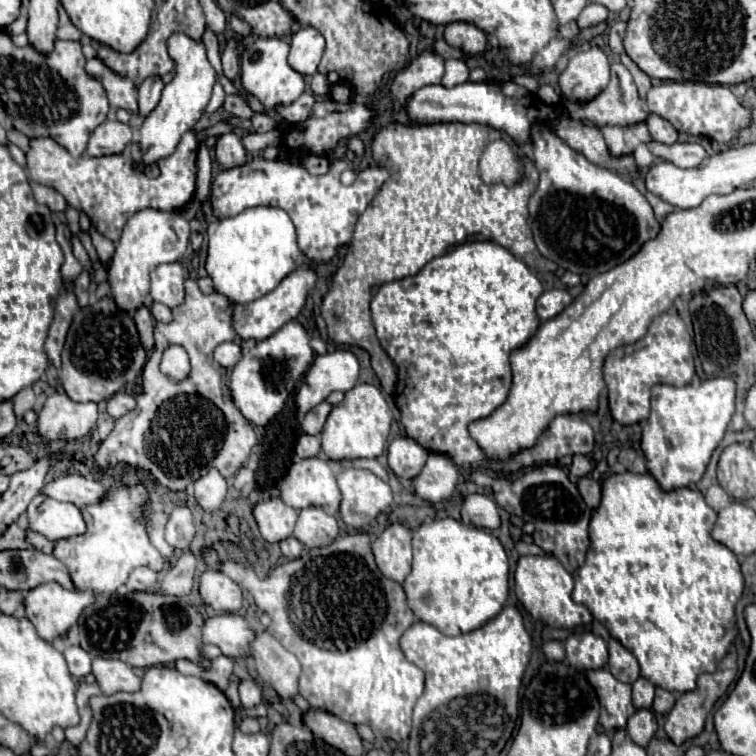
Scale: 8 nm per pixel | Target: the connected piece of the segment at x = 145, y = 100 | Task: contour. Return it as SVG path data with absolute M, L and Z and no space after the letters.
M146 78L140 84L140 118L146 118L156 108L162 88L164 88L162 78Z

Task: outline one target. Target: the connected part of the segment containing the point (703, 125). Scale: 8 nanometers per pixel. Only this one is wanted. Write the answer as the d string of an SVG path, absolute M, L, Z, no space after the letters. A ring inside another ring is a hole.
M656 82L648 92L648 112L662 116L678 132L706 136L720 144L728 144L752 122L750 108L742 106L728 86L706 82Z

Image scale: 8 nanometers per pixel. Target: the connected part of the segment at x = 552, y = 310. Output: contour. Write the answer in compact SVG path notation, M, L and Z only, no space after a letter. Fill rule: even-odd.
M548 290L536 300L536 314L540 322L546 322L556 314L560 314L570 302L572 302L572 296L566 290Z

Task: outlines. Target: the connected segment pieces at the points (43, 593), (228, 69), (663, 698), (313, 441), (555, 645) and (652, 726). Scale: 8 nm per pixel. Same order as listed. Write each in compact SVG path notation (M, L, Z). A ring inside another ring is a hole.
M56 582L40 584L40 586L32 588L32 590L28 590L28 594L24 598L26 618L34 624L38 636L44 638L46 642L52 642L58 636L66 634L78 622L80 612L92 602L96 602L96 594L92 594L92 590L90 592L88 590L86 592L70 592L70 590L64 590L62 586L58 586Z
M230 40L222 52L222 70L224 70L224 76L228 80L234 80L236 74L238 74L238 56L236 56L236 48L238 48L238 42L236 40Z
M656 688L656 698L654 698L654 704L652 704L652 710L658 712L658 714L668 714L668 710L674 706L676 702L676 696L664 688Z
M302 434L298 438L296 444L296 454L300 458L314 458L320 452L320 438L318 436L310 436L310 434Z
M550 640L544 644L544 654L548 660L556 660L560 662L564 658L564 644L558 640Z
M642 708L642 710L636 710L630 718L628 718L628 724L626 724L626 732L628 736L640 744L640 746L648 746L648 742L654 738L656 734L656 718L650 710Z

